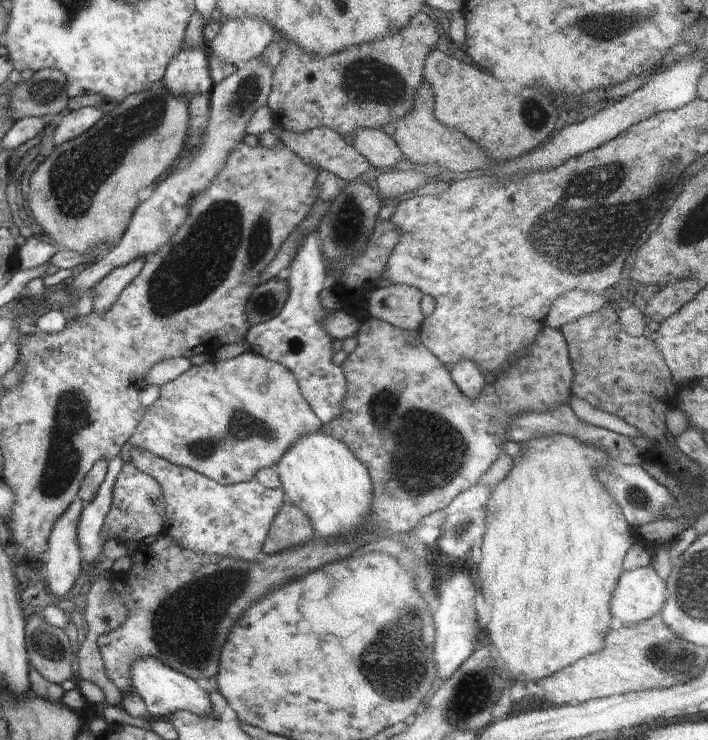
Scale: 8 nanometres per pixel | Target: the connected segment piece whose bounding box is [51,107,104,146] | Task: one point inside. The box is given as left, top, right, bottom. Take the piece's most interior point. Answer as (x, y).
(76, 122)

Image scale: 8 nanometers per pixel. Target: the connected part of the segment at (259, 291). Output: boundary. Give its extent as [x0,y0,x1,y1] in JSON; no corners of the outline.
[247,274,289,326]

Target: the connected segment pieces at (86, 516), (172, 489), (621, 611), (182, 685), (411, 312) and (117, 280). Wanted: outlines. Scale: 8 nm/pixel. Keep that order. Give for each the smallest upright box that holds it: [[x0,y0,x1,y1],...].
[[77,454,123,568],[131,449,287,560],[611,565,667,628],[130,657,211,719],[366,283,425,331],[92,259,144,312]]

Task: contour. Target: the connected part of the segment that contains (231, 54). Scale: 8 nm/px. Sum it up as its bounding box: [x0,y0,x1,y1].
[207,17,277,67]

